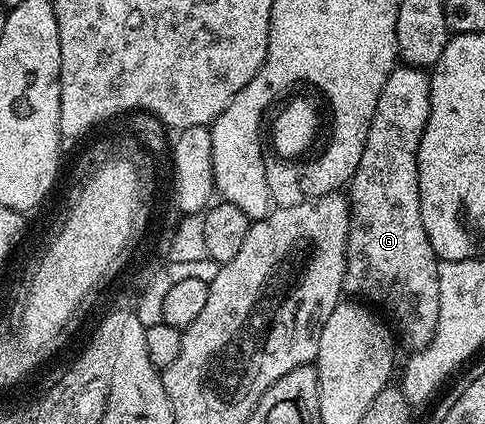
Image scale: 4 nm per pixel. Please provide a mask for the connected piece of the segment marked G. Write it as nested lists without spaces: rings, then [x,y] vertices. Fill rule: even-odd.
[[[403,63],[397,64],[386,79],[386,87],[382,87],[382,95],[378,95],[378,107],[370,119],[370,131],[366,135],[362,163],[358,163],[358,171],[354,171],[350,182],[352,218],[348,232],[344,293],[375,307],[391,322],[394,329],[396,324],[395,332],[398,337],[400,332],[401,339],[412,351],[425,349],[435,337],[438,327],[440,261],[426,235],[426,227],[422,227],[418,183],[418,147],[422,143],[422,135],[426,131],[430,115],[431,90],[432,83],[425,70]]]

